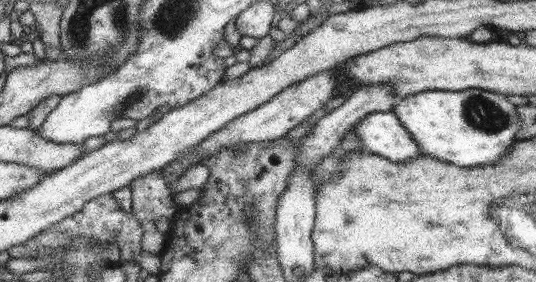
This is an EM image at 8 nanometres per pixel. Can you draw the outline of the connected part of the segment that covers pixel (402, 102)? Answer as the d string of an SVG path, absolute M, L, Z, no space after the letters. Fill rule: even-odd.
M482 89L429 90L399 99L393 111L414 138L422 155L462 168L482 166L499 158L517 141L520 114L504 95Z

